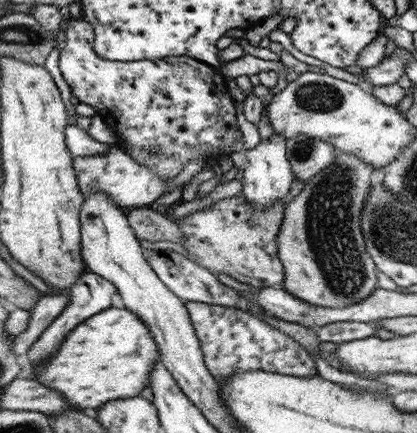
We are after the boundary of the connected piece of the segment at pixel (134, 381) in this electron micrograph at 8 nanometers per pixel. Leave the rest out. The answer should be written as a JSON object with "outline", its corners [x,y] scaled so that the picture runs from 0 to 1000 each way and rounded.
{"outline":[[[252,711],[187,748],[137,815],[103,843],[77,852],[82,873],[108,894],[137,901],[175,933],[175,945],[211,952],[257,926],[309,921],[338,908],[357,885],[367,838],[381,831],[381,813],[357,760],[305,711]]]}

